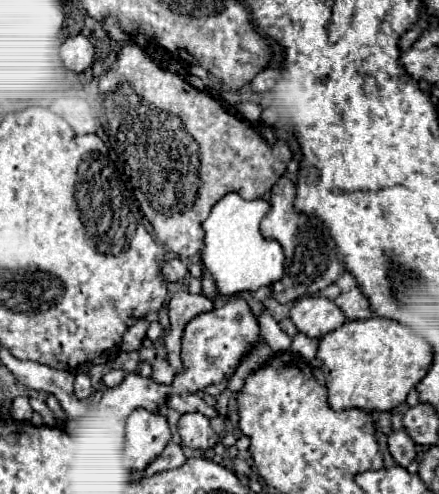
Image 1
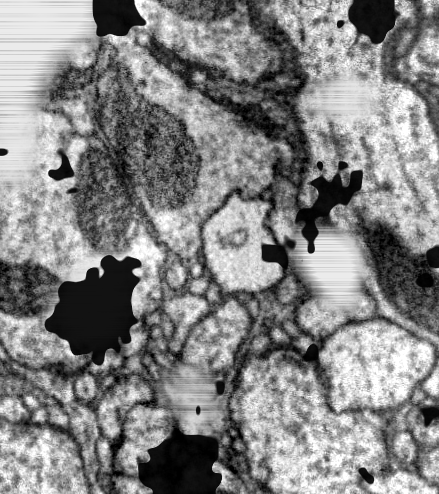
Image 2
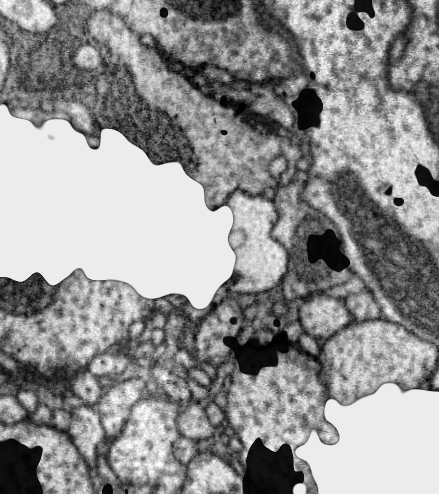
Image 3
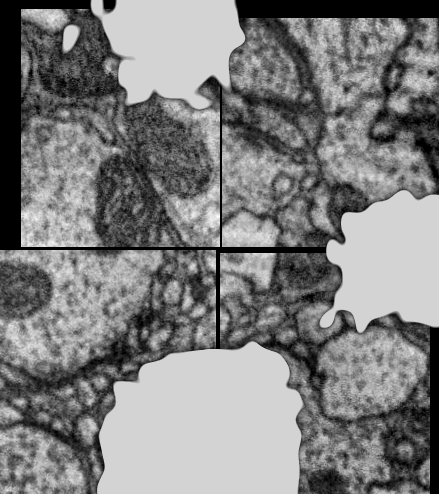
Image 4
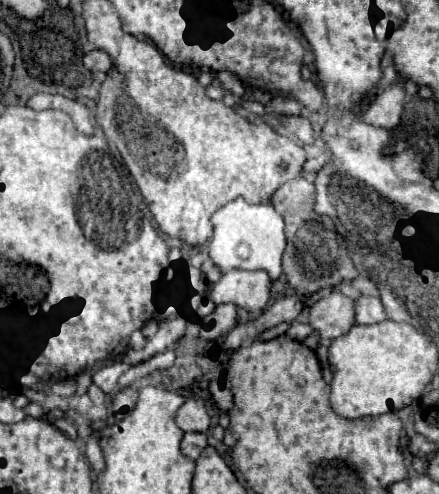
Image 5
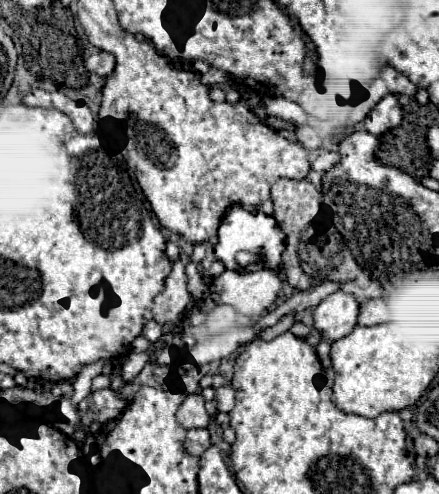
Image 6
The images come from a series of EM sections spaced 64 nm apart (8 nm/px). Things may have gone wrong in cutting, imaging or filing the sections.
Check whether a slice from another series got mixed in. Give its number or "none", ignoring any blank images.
none

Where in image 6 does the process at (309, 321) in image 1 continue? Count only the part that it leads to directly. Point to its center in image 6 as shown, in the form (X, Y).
(335, 317)

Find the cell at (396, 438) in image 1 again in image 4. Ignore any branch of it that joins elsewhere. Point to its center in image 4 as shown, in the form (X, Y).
(407, 453)

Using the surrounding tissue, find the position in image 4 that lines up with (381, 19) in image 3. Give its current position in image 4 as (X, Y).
(383, 37)

